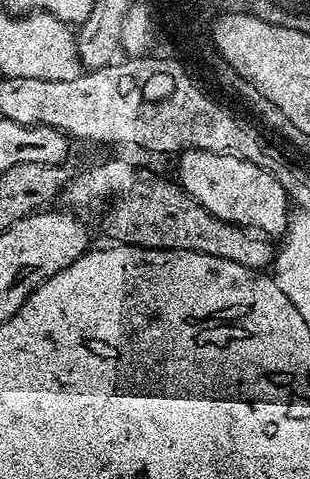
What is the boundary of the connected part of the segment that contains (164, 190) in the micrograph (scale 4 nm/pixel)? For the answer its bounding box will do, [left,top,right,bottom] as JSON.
[62,162,274,271]

